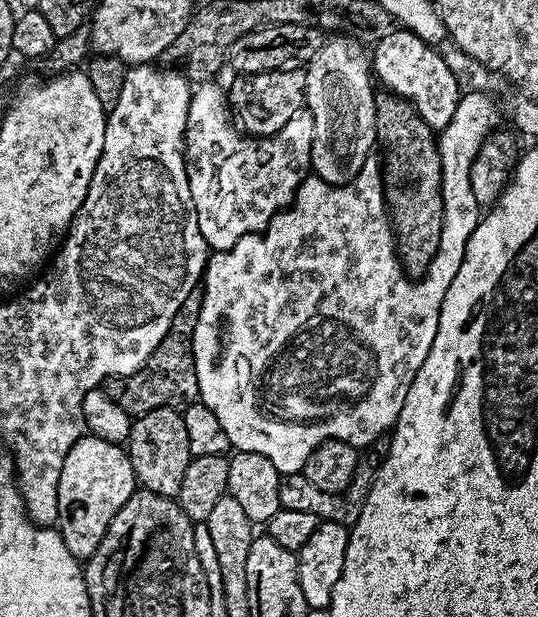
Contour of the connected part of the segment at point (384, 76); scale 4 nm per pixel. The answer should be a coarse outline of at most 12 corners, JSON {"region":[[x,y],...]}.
{"region":[[395,28],[369,61],[384,91],[432,130],[457,112],[461,87],[442,53]]}

